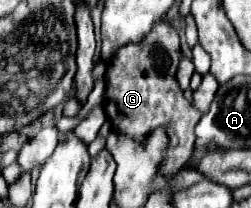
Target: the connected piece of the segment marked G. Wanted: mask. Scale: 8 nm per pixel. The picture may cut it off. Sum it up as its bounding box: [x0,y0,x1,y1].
[102,22,202,176]

